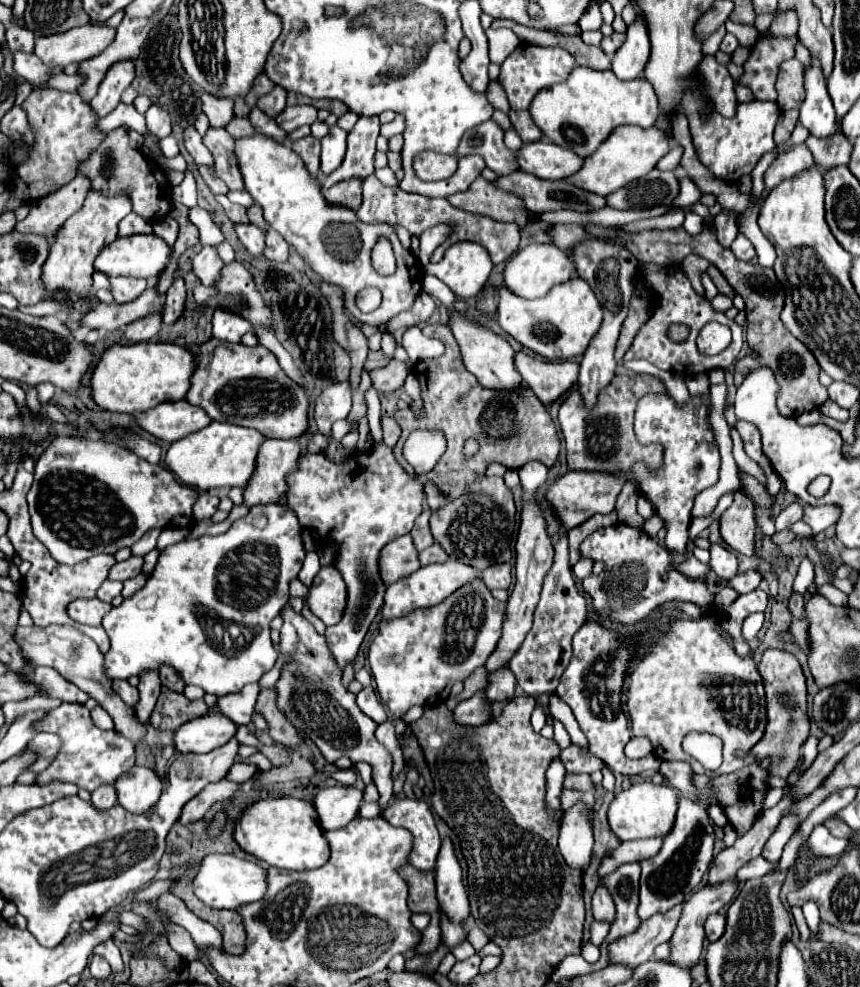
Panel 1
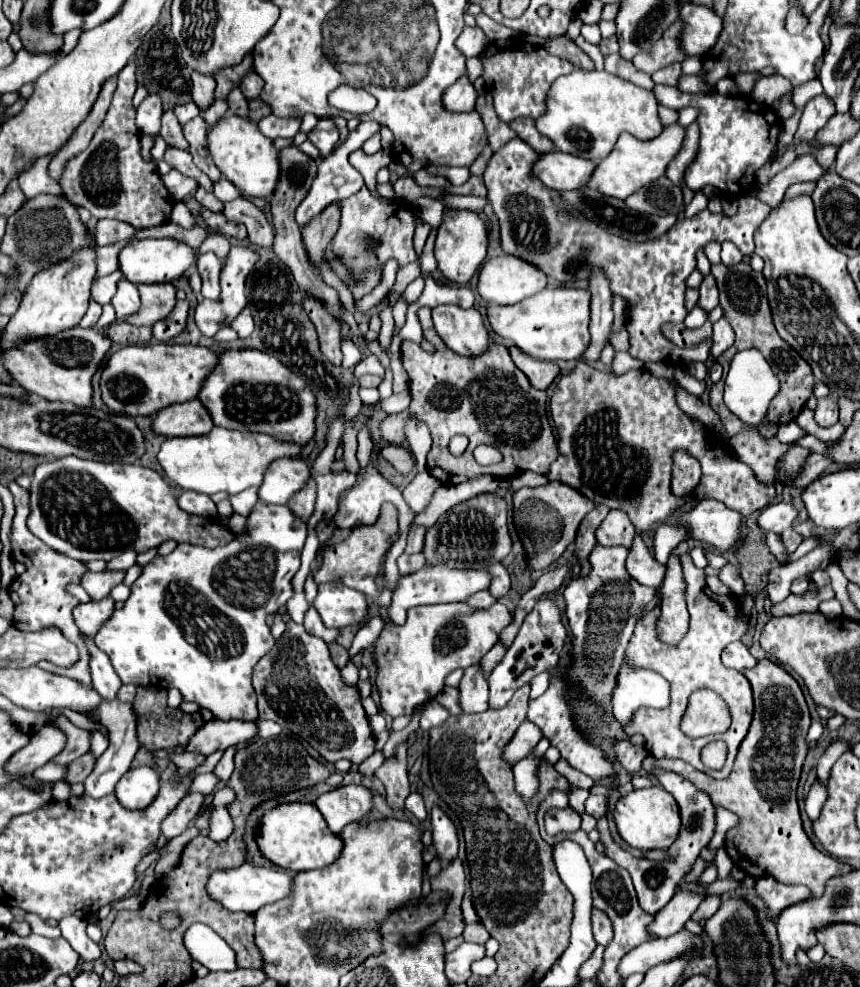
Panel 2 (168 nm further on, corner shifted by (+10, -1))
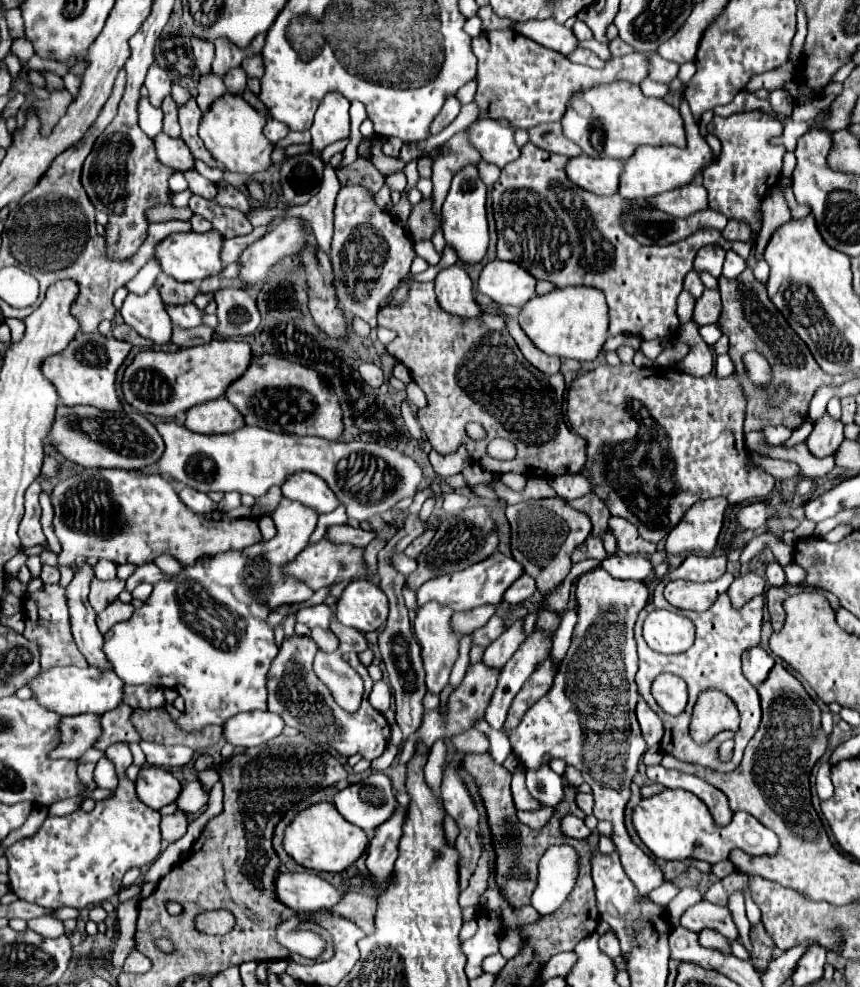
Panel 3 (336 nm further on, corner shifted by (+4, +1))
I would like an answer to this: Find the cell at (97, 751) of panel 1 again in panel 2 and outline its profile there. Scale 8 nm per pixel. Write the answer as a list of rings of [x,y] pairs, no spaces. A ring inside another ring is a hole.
[[[92,752],[82,754],[80,758],[76,758],[74,762],[70,762],[70,764],[66,766],[64,780],[66,780],[68,784],[78,784],[78,782],[84,782],[84,780],[86,780],[86,776],[92,772],[94,764],[96,764],[96,758],[94,758],[94,754],[92,754]]]

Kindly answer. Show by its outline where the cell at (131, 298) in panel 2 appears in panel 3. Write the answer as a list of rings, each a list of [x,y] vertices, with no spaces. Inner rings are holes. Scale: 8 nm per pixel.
[[[152,286],[144,296],[128,294],[122,310],[120,310],[124,322],[132,326],[140,336],[150,338],[154,344],[170,344],[172,338],[172,322],[166,318],[164,302],[160,298],[160,292],[156,286]]]

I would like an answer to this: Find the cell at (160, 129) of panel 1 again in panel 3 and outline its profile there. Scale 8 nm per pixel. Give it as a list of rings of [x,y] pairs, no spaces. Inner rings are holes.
[[[154,62],[154,64],[148,68],[148,76],[146,76],[146,82],[144,82],[144,86],[146,86],[148,92],[150,92],[150,102],[152,102],[154,106],[160,106],[160,104],[162,104],[162,98],[164,98],[166,94],[170,94],[170,84],[172,84],[172,80],[170,80],[168,70],[160,68],[160,66]]]

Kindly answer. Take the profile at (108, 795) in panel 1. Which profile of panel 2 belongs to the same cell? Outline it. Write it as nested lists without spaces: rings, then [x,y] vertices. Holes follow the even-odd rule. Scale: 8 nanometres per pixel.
[[[102,700],[100,702],[100,712],[96,708],[96,714],[100,718],[100,724],[106,726],[106,730],[108,730],[110,746],[96,760],[96,768],[84,780],[84,788],[86,788],[86,794],[90,798],[104,798],[104,796],[108,796],[108,794],[114,792],[114,786],[120,780],[120,776],[130,770],[130,764],[134,760],[134,754],[136,754],[136,750],[140,746],[138,744],[138,738],[136,738],[136,722],[138,722],[138,716],[136,716],[134,706],[130,702],[120,702],[120,700],[112,700],[112,702]]]

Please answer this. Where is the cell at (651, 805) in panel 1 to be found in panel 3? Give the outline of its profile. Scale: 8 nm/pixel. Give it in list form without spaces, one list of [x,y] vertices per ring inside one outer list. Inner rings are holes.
[[[664,790],[656,796],[642,798],[632,814],[636,832],[648,850],[662,860],[706,860],[716,864],[726,860],[734,848],[750,856],[772,856],[778,852],[778,836],[760,824],[748,812],[734,812],[730,824],[718,826],[700,798],[686,790]]]

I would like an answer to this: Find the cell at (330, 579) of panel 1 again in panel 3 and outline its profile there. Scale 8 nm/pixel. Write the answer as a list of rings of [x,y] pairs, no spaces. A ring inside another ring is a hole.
[[[368,580],[352,582],[340,596],[336,616],[342,624],[360,632],[378,630],[388,618],[388,598],[378,584]]]

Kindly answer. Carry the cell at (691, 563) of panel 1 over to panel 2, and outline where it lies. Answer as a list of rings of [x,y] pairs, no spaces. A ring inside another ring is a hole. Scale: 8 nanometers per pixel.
[[[636,532],[628,560],[626,560],[626,568],[628,574],[638,580],[644,586],[654,586],[658,588],[664,580],[664,572],[666,572],[666,564],[660,564],[646,548],[640,532]]]

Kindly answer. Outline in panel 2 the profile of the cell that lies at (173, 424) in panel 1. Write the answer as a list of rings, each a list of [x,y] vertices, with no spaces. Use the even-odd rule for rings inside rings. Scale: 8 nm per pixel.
[[[196,398],[184,404],[172,404],[168,408],[162,408],[152,418],[152,430],[164,438],[200,436],[208,434],[212,426],[212,418]]]

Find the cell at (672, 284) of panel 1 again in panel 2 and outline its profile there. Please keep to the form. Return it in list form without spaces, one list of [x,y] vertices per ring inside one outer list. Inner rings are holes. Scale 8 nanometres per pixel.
[[[512,138],[492,154],[486,166],[484,182],[488,188],[488,200],[500,220],[502,250],[544,268],[550,278],[560,282],[588,278],[590,266],[606,268],[612,292],[624,296],[630,306],[630,356],[642,362],[706,362],[710,358],[712,338],[700,340],[700,348],[682,350],[662,338],[660,326],[664,322],[682,322],[688,314],[684,306],[684,292],[686,278],[696,268],[696,250],[706,246],[710,240],[732,240],[742,254],[754,254],[754,232],[772,208],[756,198],[742,196],[734,216],[702,210],[694,218],[678,220],[664,236],[656,240],[622,242],[620,236],[604,232],[604,228],[598,224],[592,224],[582,216],[570,216],[572,208],[560,200],[558,192],[546,188],[536,176],[532,176],[530,166],[534,164],[536,156],[538,154],[528,144],[524,144],[520,138]]]

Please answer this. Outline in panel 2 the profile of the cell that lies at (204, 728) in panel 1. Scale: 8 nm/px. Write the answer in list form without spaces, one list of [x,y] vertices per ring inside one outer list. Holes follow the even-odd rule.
[[[212,718],[192,734],[190,742],[186,744],[186,750],[208,756],[216,750],[226,750],[228,746],[252,740],[256,734],[258,730],[254,722]]]

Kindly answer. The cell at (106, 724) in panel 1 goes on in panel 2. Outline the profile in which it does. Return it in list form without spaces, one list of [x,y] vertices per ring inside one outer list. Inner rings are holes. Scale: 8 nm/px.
[[[92,728],[90,730],[90,748],[92,748],[92,754],[98,758],[102,752],[104,752],[104,748],[108,748],[108,738],[106,738],[106,734],[102,734],[100,730],[96,730],[96,728]]]

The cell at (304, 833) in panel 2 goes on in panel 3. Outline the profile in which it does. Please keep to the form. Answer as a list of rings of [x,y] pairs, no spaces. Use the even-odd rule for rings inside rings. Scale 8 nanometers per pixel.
[[[318,802],[306,810],[302,810],[294,822],[286,828],[284,848],[286,852],[304,868],[312,868],[318,872],[344,872],[350,868],[370,844],[366,832],[358,826],[352,826],[342,818],[332,802]]]

